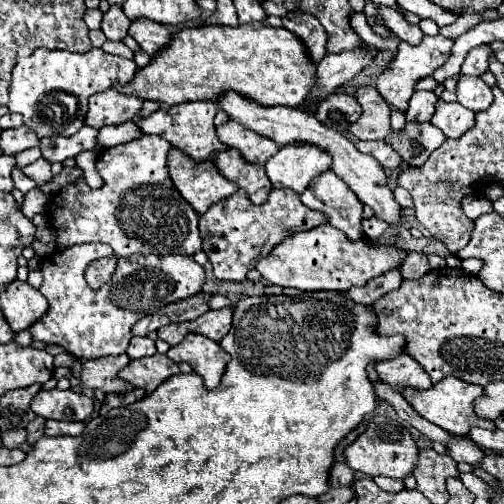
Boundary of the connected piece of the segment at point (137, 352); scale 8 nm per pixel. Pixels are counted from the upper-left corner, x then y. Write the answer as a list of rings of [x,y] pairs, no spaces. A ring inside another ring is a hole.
[[[133,337],[131,343],[129,343],[129,349],[127,349],[129,359],[149,357],[149,355],[155,355],[155,353],[157,353],[157,349],[155,349],[155,341],[151,337]]]

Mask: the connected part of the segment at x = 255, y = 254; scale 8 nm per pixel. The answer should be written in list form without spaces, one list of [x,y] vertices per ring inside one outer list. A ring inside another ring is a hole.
[[[283,189],[271,191],[263,205],[253,205],[243,191],[237,191],[231,197],[213,203],[203,215],[199,215],[203,251],[213,265],[213,275],[223,281],[243,281],[247,273],[255,269],[257,261],[263,259],[263,255],[269,255],[269,251],[285,237],[309,231],[323,223],[327,223],[327,219],[323,219],[319,211],[303,207],[299,195]]]

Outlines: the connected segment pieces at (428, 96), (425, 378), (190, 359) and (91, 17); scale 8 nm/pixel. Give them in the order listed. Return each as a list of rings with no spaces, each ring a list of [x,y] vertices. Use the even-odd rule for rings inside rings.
[[[415,91],[411,101],[409,101],[409,111],[407,111],[407,121],[429,121],[435,113],[435,103],[437,97],[431,91]]]
[[[405,353],[397,355],[393,359],[377,361],[375,363],[375,371],[377,371],[381,381],[389,383],[397,391],[401,391],[407,385],[413,387],[413,389],[429,389],[433,385],[429,375],[419,367],[419,363],[415,363]]]
[[[189,333],[179,345],[171,347],[167,355],[177,363],[189,363],[207,389],[215,389],[219,385],[225,365],[229,363],[229,353],[225,353],[219,343],[197,333]]]
[[[99,8],[97,9],[87,9],[84,14],[84,21],[89,28],[89,30],[97,30],[101,27],[103,13]]]

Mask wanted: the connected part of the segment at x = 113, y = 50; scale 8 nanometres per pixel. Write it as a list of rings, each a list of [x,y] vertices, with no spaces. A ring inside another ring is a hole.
[[[105,41],[101,49],[103,49],[105,53],[111,53],[111,55],[121,55],[121,57],[127,57],[127,59],[133,57],[133,51],[127,49],[121,41]]]

